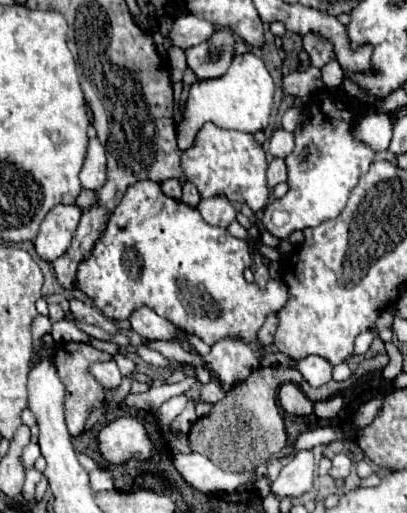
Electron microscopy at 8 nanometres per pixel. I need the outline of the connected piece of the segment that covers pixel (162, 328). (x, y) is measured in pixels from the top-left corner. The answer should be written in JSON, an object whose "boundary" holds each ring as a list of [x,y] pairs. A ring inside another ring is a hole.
{"boundary":[[[148,306],[138,308],[130,316],[130,324],[132,324],[132,330],[138,332],[146,340],[176,340],[182,334],[182,330],[176,324],[158,316]]]}

